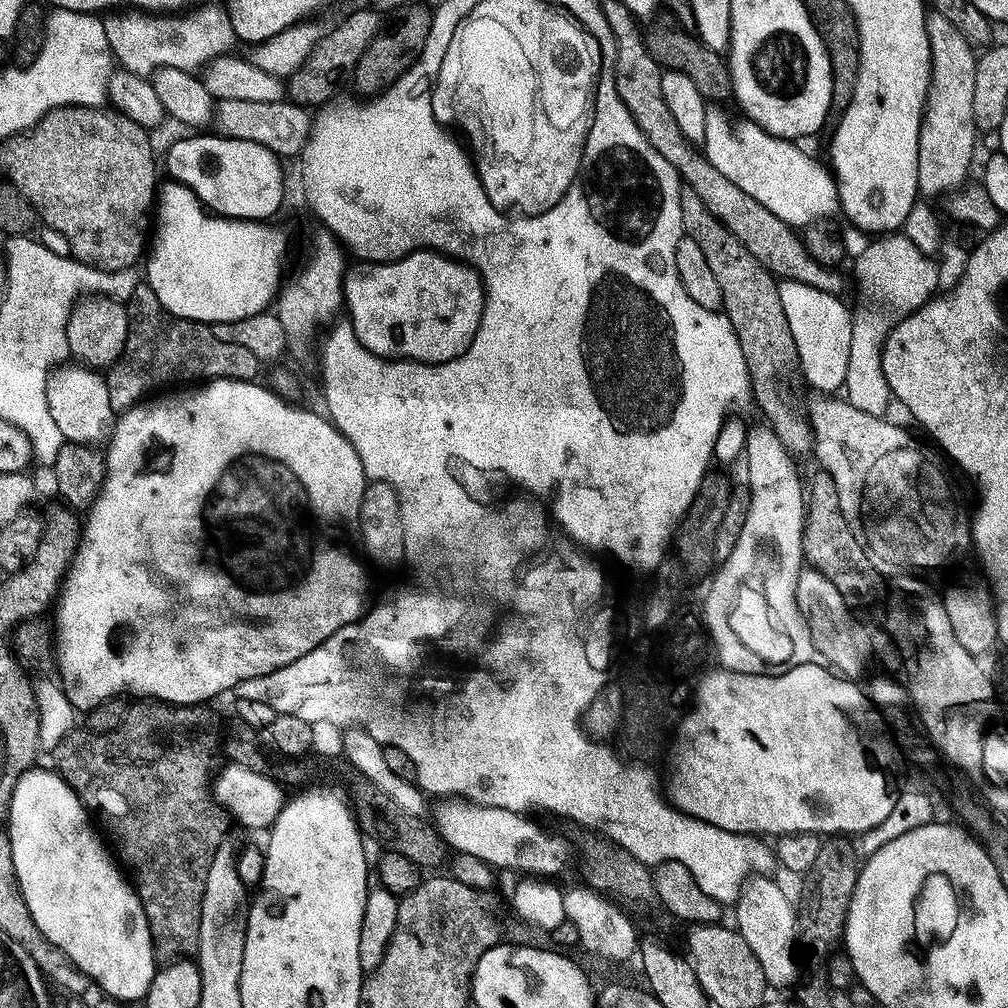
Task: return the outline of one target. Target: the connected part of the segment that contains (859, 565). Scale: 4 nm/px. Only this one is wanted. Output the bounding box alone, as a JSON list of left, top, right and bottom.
[802,468,882,610]

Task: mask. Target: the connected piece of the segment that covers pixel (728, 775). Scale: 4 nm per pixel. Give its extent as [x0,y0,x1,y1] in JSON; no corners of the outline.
[670,663,898,838]

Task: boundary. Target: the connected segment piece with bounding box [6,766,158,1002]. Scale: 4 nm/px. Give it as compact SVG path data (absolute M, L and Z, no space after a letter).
M31 767L22 774L22 778L18 778L18 782L12 791L12 801L8 807L6 817L6 823L8 823L6 825L6 831L10 838L10 850L14 858L14 870L18 874L20 889L26 898L26 906L30 906L30 914L34 914L34 922L38 922L38 930L42 930L42 934L46 934L46 938L54 946L58 946L58 950L65 952L70 958L70 962L74 962L74 966L78 970L85 972L103 992L121 1002L127 1002L127 1000L136 1000L136 1002L143 1001L147 991L150 990L151 980L154 978L158 969L158 957L155 948L152 947L150 926L144 913L144 907L140 905L139 895L135 887L126 879L121 865L114 859L113 853L106 847L105 841L101 839L98 832L98 837L96 837L96 832L92 829L93 821L90 819L90 813L85 808L84 803L76 797L76 791L54 770L49 770L47 767L45 767L46 769L40 767Z

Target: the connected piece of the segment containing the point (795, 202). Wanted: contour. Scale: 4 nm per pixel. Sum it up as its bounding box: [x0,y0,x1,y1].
[702,107,840,226]

